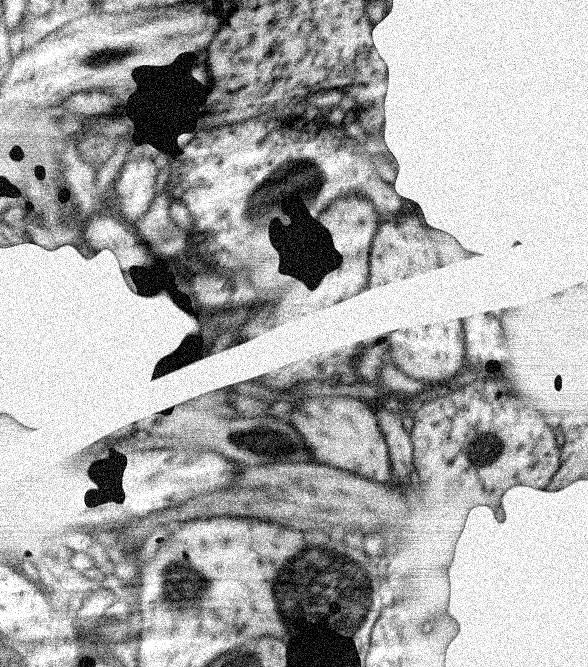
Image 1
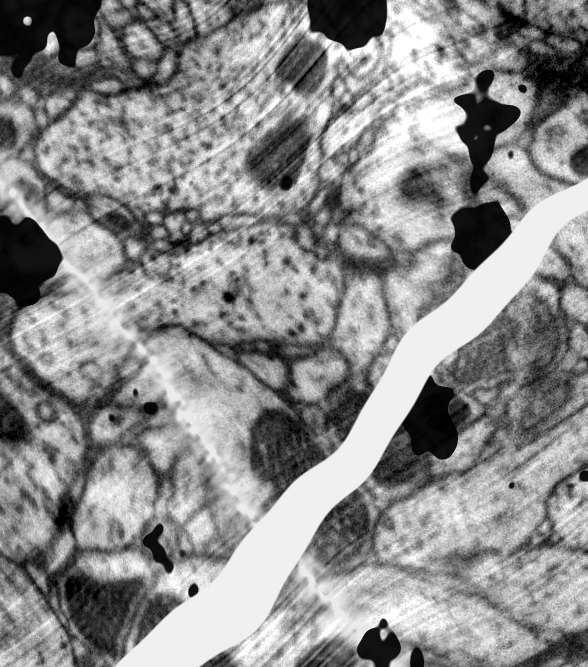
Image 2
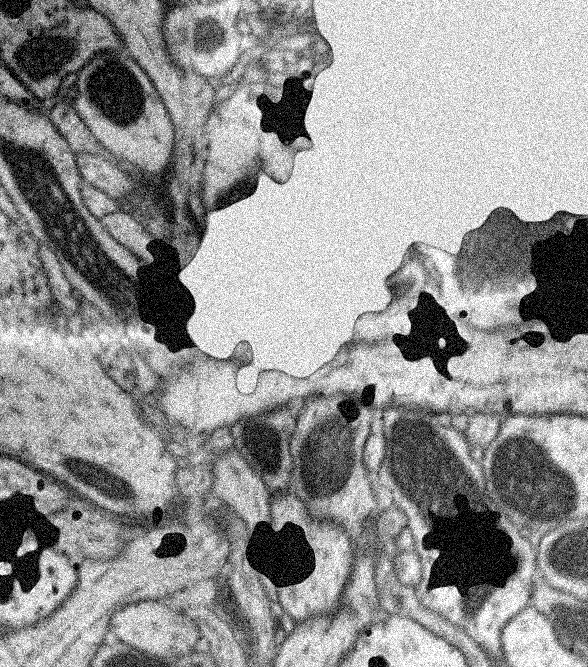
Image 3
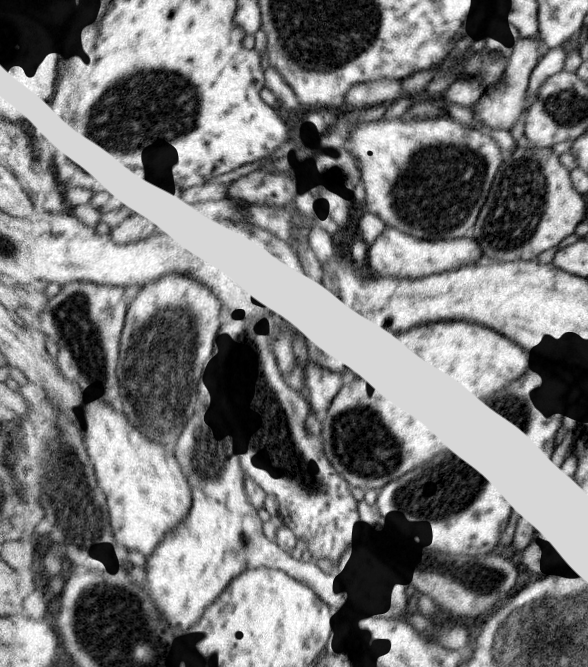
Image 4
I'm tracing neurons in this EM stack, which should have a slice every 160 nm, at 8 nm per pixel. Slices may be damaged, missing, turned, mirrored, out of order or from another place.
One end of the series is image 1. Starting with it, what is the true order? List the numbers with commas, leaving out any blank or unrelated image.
1, 2, 4, 3

